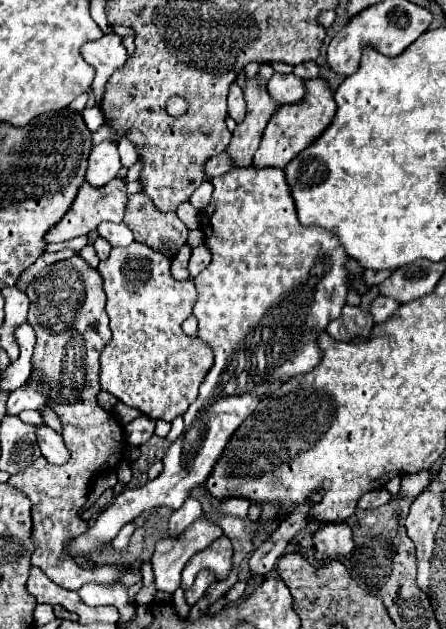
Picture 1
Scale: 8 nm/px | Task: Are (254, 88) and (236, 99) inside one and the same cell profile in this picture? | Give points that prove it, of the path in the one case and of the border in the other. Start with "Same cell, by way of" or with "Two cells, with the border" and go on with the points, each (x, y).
Two cells, with the border (238, 124), (241, 123), (241, 121), (243, 121), (247, 114), (247, 102), (244, 98), (243, 89)

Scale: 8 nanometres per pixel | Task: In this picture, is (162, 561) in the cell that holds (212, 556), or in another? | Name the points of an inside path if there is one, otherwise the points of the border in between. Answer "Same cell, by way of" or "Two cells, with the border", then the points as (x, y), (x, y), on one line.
Two cells, with the border (180, 588), (183, 569), (191, 560), (191, 557), (194, 557), (204, 548), (211, 546), (213, 541), (224, 535)

